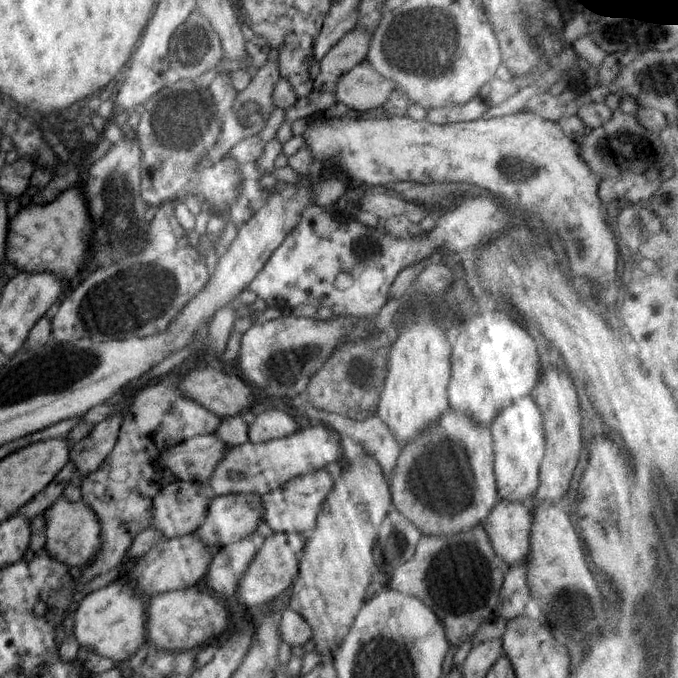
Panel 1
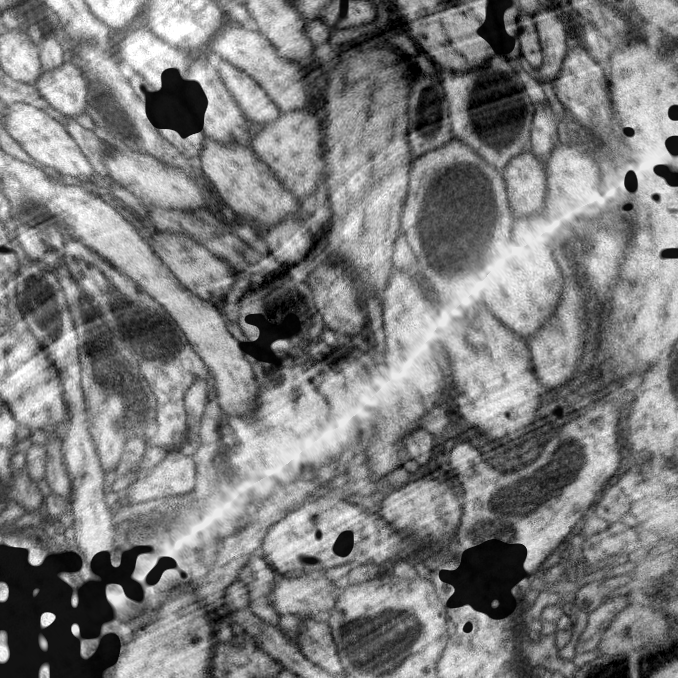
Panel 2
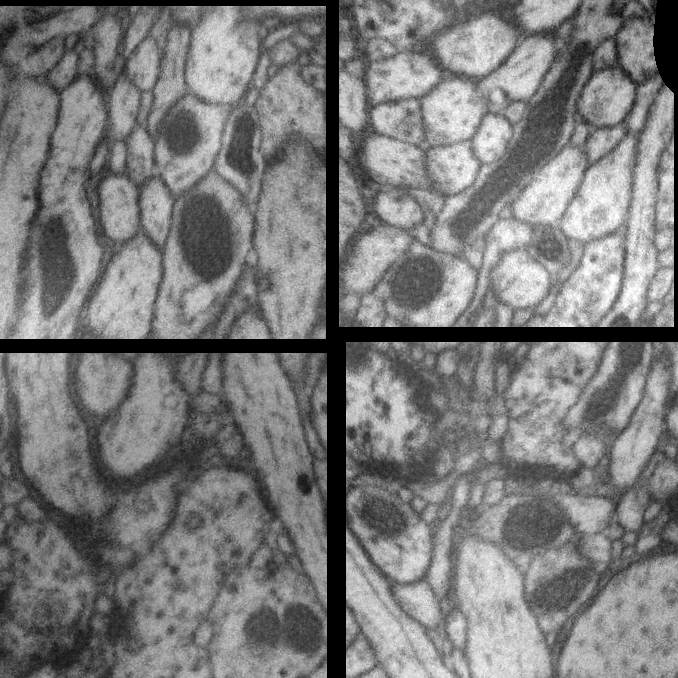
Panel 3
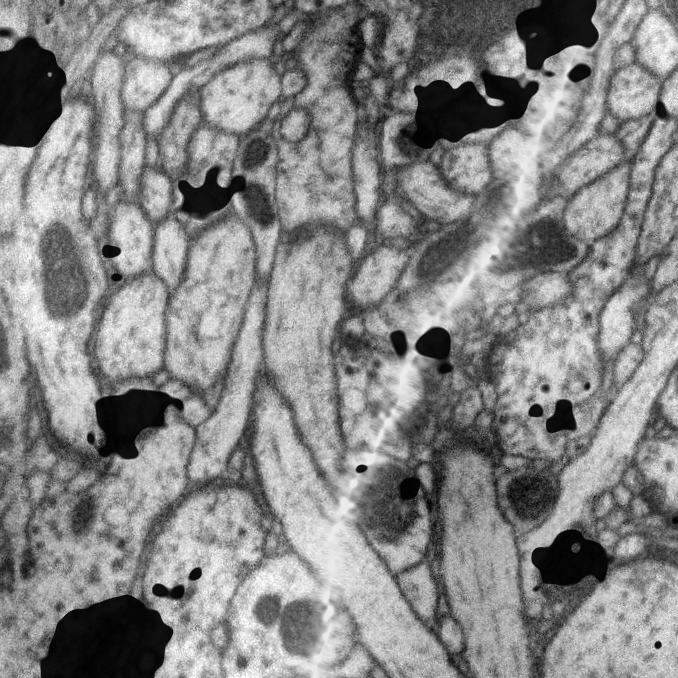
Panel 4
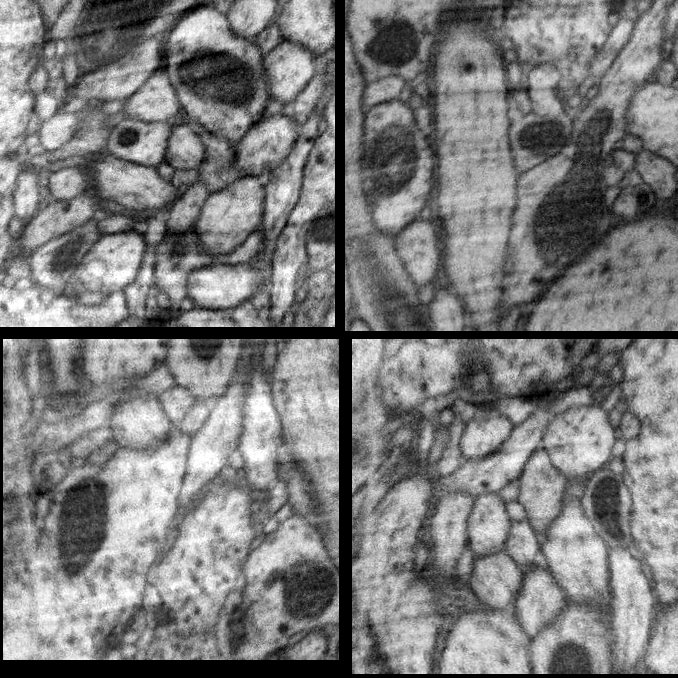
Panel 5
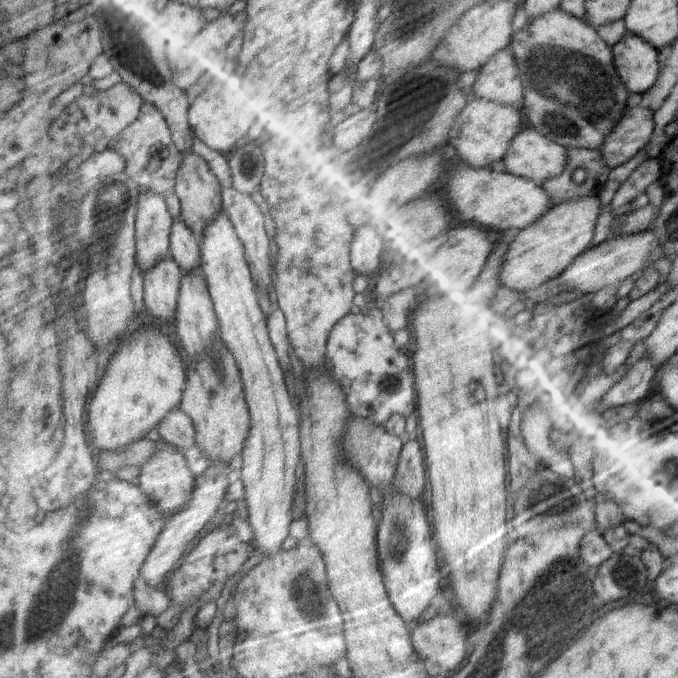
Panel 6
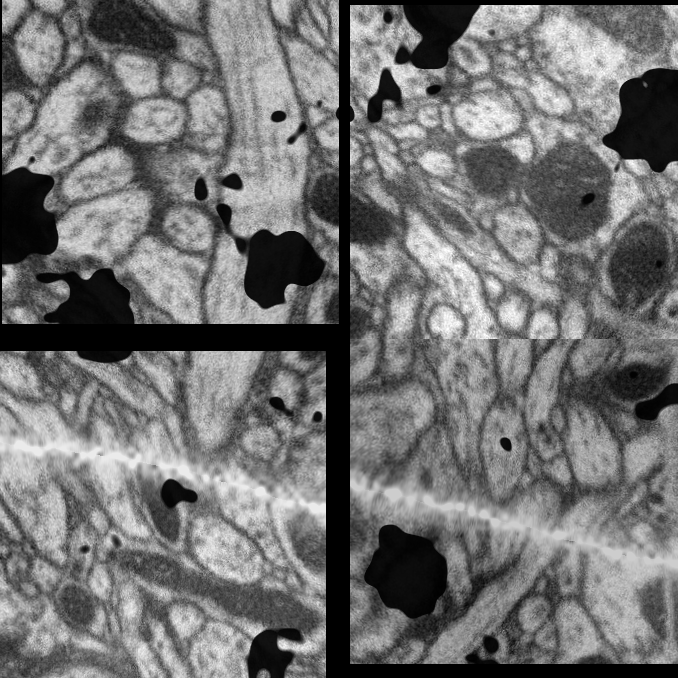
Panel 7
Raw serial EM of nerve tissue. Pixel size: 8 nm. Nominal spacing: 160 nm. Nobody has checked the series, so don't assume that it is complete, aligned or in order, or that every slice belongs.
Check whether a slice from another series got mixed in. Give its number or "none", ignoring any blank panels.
none

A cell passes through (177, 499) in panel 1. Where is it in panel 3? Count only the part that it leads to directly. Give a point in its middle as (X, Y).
(496, 135)

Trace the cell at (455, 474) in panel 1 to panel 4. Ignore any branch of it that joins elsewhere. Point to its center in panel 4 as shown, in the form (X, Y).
(205, 316)

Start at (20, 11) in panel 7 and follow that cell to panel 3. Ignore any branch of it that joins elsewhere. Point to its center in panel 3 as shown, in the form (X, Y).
(642, 44)

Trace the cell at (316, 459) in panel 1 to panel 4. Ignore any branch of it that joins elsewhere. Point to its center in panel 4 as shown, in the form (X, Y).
(468, 167)

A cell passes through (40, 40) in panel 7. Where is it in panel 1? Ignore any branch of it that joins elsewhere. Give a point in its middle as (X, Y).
(71, 535)

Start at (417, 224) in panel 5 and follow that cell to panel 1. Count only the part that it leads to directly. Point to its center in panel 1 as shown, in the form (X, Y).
(359, 89)

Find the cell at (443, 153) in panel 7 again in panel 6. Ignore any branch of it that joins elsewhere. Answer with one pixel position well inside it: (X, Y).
(249, 221)

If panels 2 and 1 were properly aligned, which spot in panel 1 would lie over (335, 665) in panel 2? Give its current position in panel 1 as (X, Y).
(378, 21)

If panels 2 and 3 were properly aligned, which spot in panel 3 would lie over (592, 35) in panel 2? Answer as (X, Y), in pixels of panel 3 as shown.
(82, 39)

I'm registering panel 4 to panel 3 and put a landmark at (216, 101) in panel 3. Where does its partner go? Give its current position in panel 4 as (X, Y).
(234, 117)

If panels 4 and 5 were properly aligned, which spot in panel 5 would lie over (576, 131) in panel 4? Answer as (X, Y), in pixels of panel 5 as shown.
(227, 130)

